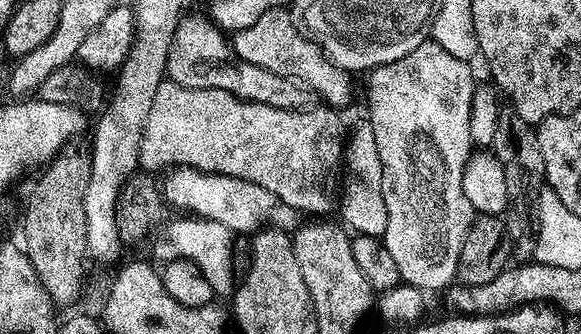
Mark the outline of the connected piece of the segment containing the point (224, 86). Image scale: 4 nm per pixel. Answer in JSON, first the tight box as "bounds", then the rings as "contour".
{"bounds":[166,16,300,107],"contour":[[[186,16],[176,23],[175,33],[171,38],[167,51],[166,79],[183,88],[225,90],[237,98],[252,100],[265,106],[296,107],[295,99],[298,98],[300,89],[294,80],[287,80],[281,74],[273,74],[273,70],[265,70],[253,62],[242,60],[235,52],[232,41],[225,35],[224,29],[210,19]]]}

